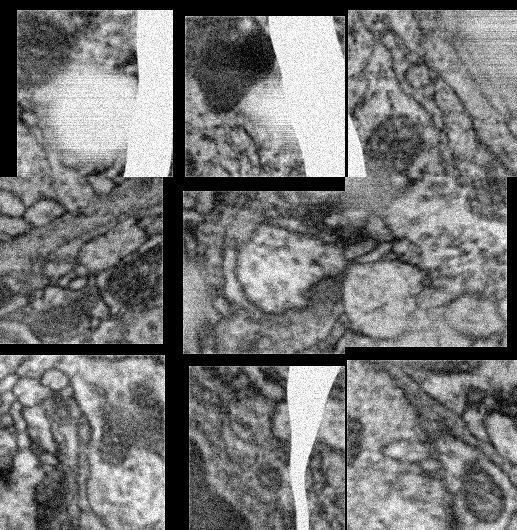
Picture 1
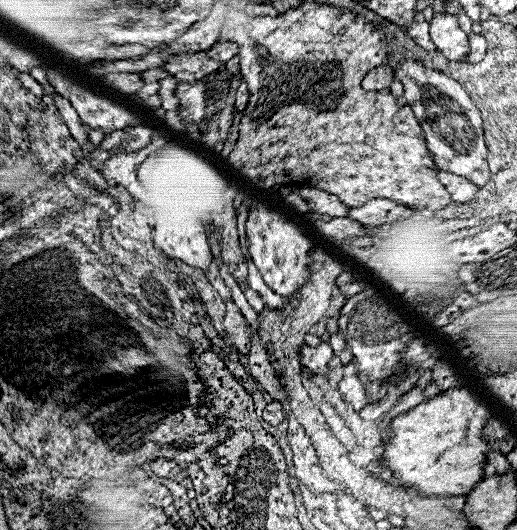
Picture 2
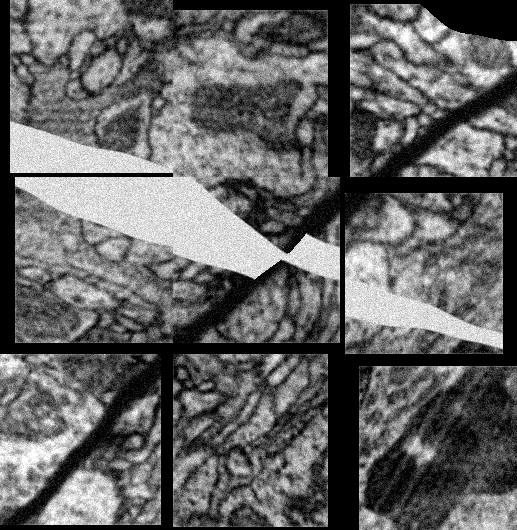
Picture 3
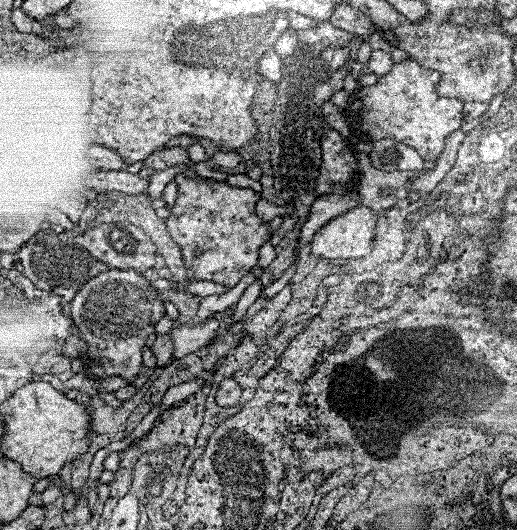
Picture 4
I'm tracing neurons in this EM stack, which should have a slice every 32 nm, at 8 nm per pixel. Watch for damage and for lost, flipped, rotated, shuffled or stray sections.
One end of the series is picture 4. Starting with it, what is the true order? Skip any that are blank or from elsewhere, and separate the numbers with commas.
4, 3, 2, 1

